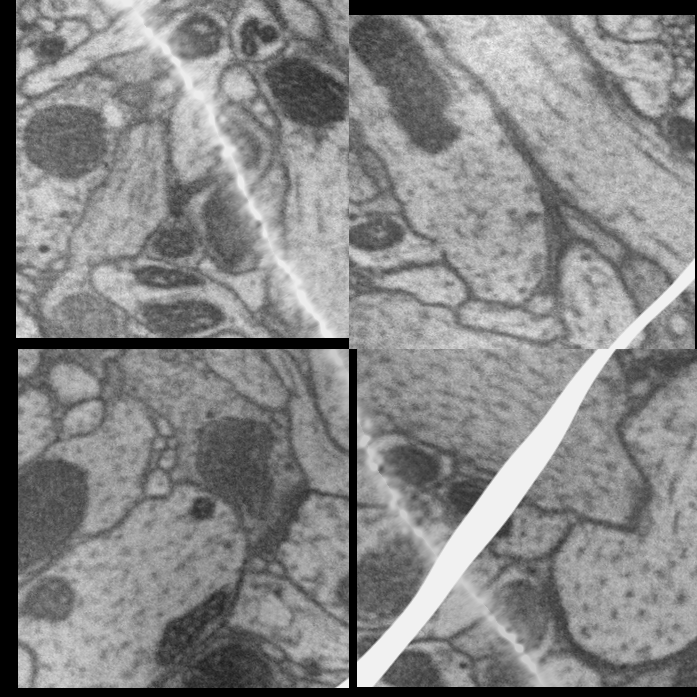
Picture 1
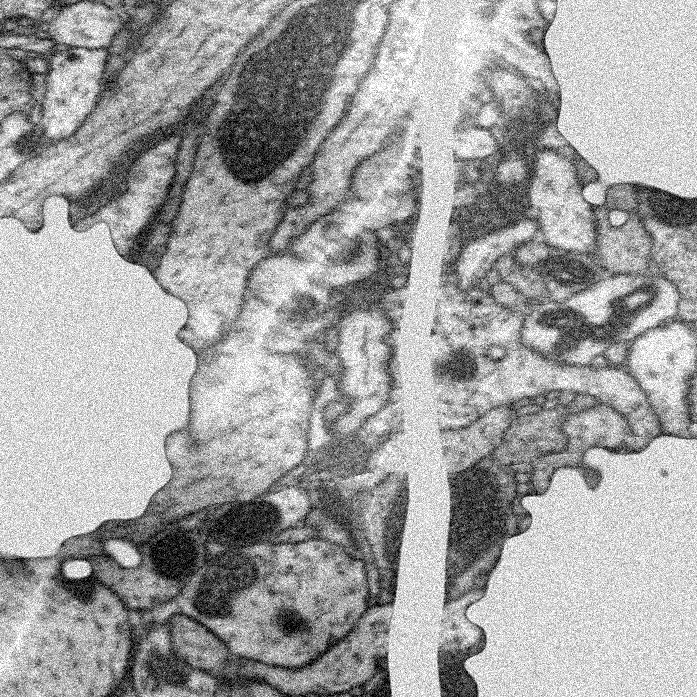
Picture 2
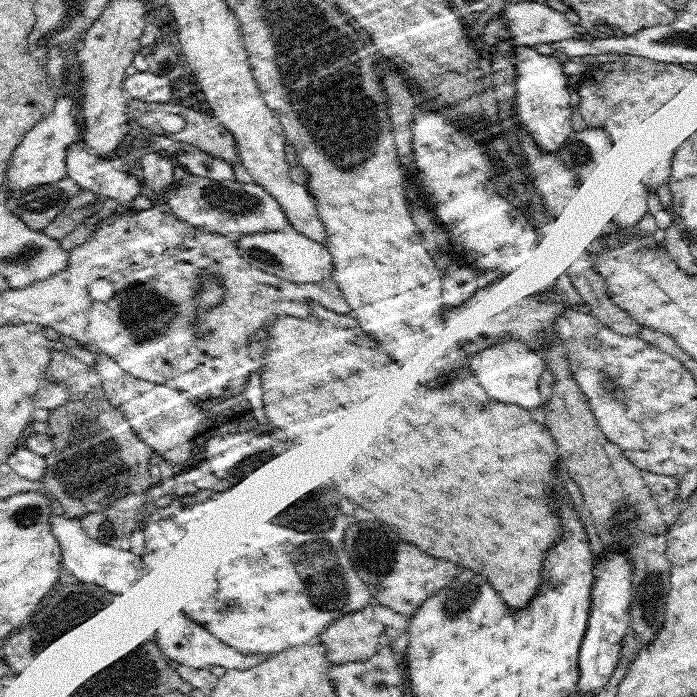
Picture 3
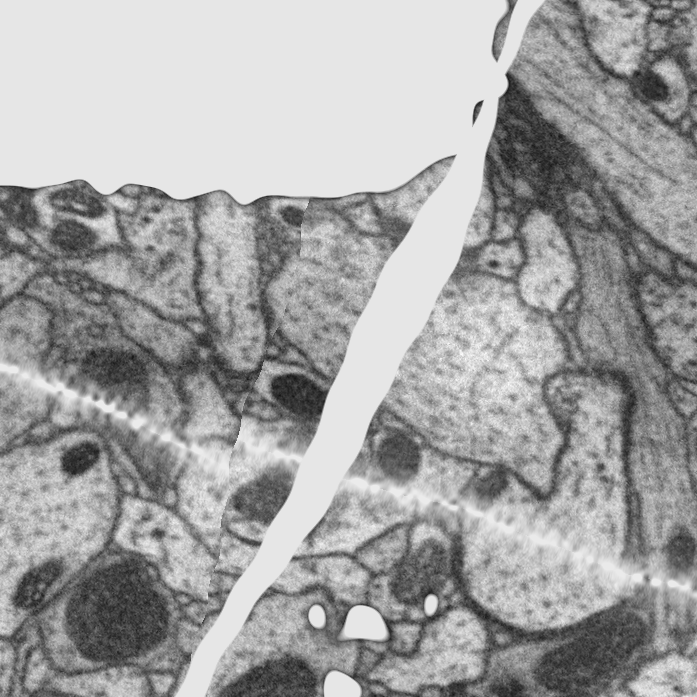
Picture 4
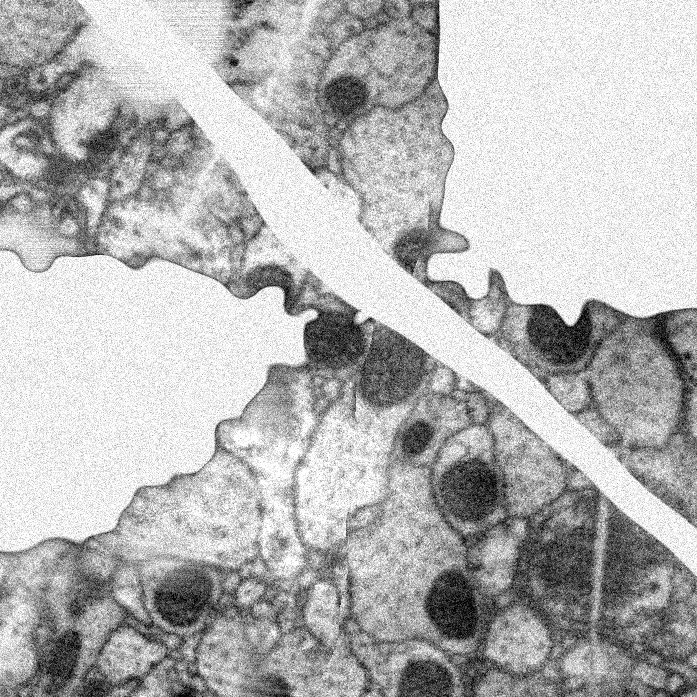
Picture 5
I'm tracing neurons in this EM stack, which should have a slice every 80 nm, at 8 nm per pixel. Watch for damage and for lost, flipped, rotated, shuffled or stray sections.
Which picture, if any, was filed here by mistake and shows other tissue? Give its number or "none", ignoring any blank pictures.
5

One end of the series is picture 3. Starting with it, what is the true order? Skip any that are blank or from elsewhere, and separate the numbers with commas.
3, 2, 4, 1

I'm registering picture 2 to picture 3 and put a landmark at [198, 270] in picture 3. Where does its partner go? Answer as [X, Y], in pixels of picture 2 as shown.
[373, 324]

